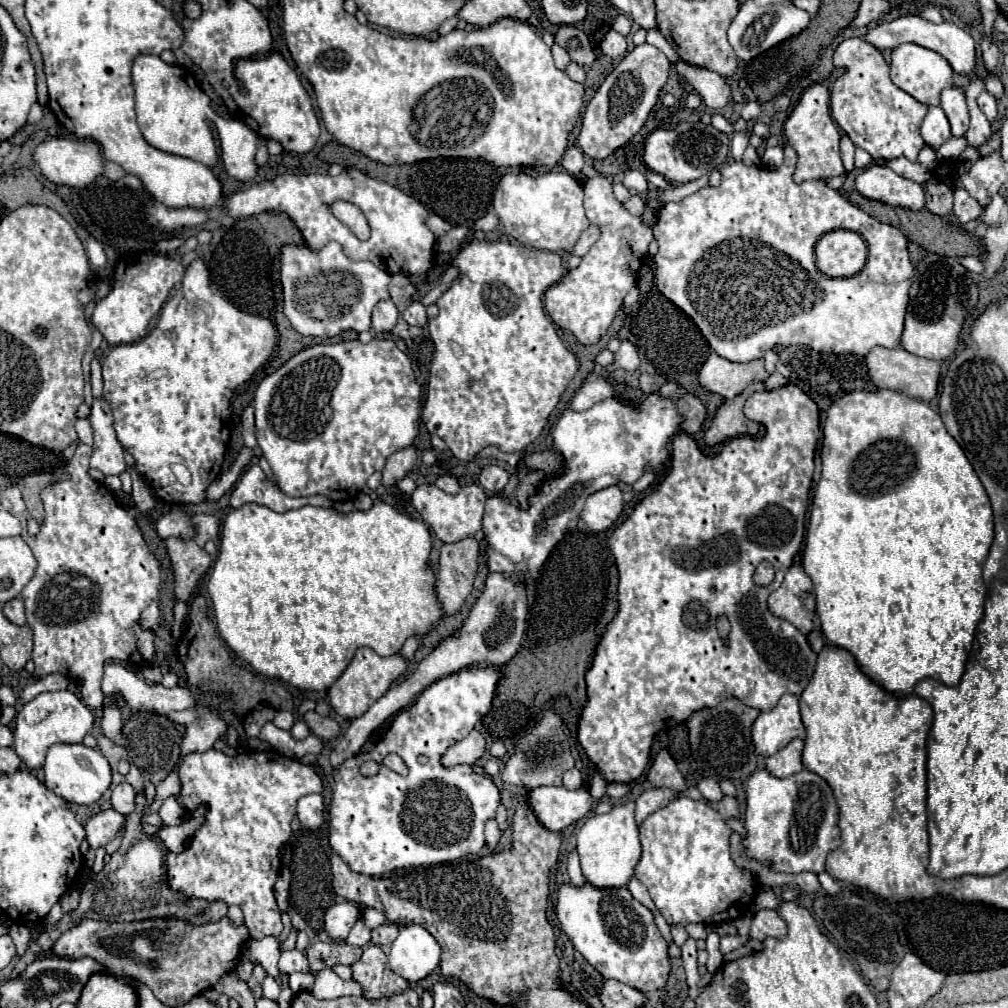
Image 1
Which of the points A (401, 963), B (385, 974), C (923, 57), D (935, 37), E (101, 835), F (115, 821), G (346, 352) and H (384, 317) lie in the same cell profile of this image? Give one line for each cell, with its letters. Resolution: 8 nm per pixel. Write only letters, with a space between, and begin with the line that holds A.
A
B
C
D
E F
G
H

